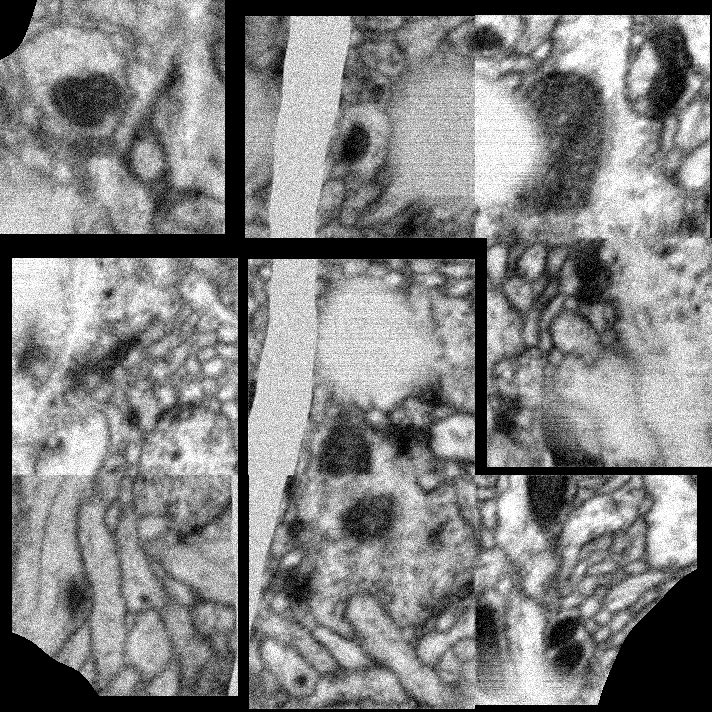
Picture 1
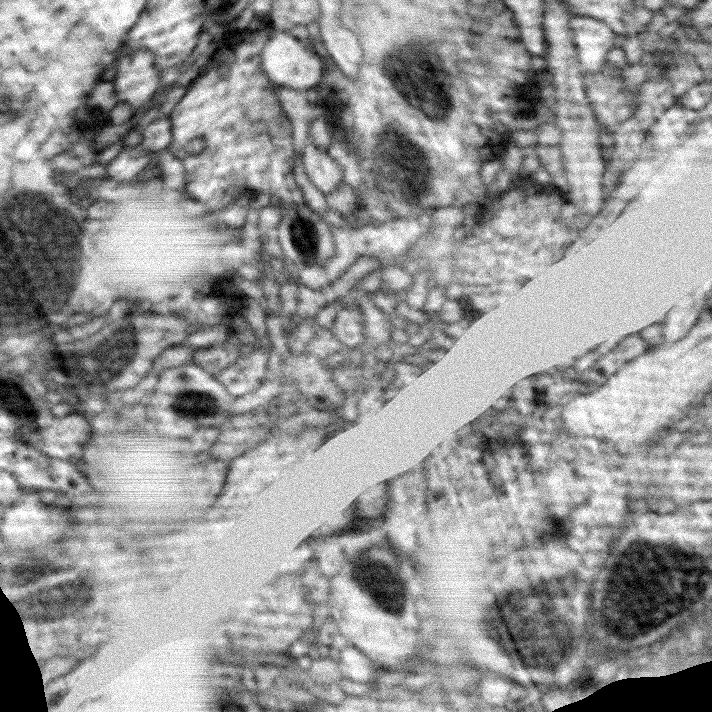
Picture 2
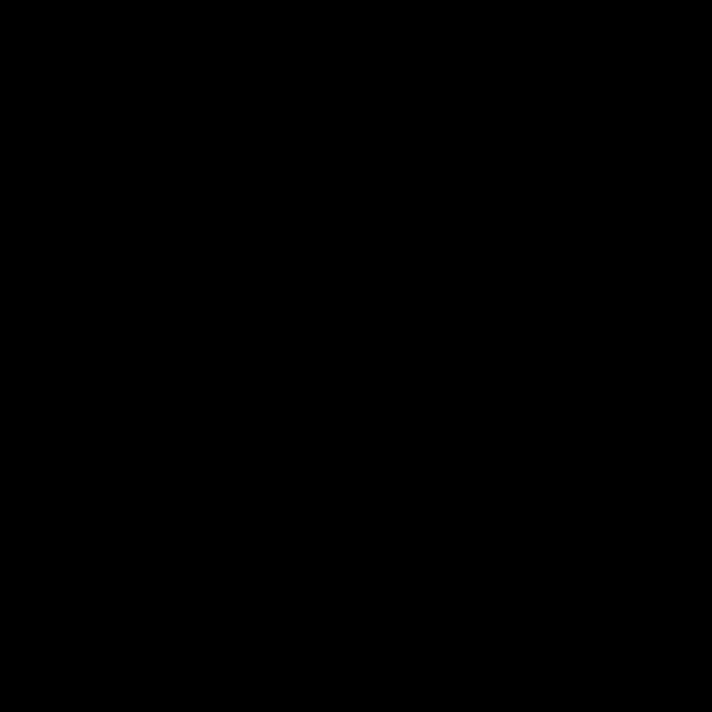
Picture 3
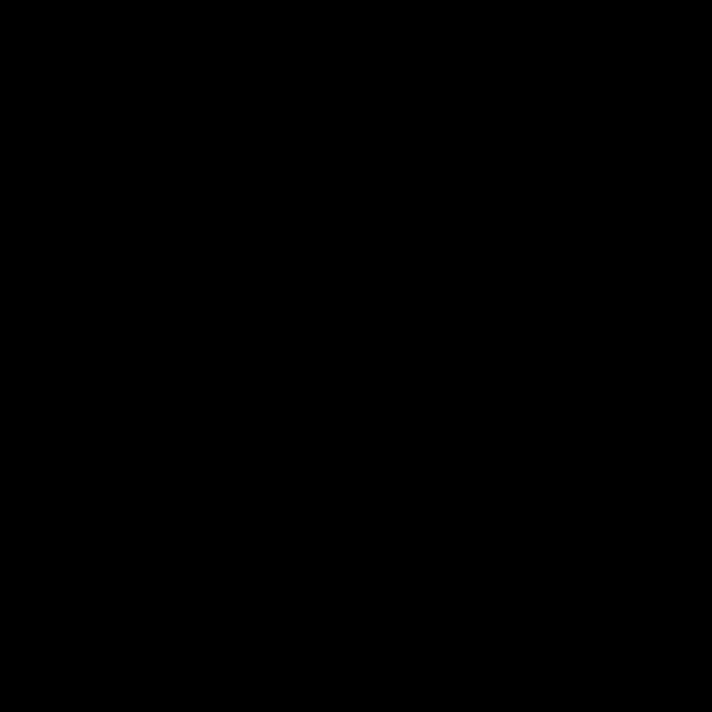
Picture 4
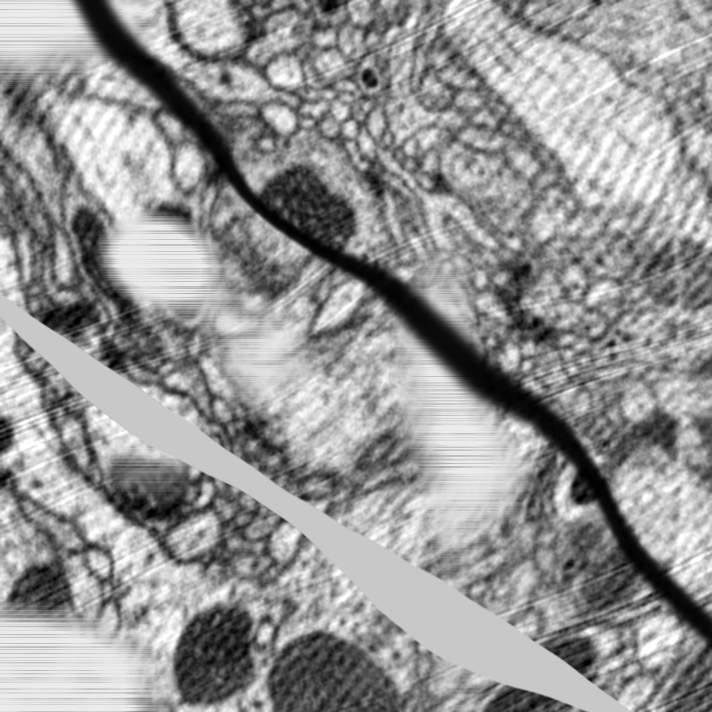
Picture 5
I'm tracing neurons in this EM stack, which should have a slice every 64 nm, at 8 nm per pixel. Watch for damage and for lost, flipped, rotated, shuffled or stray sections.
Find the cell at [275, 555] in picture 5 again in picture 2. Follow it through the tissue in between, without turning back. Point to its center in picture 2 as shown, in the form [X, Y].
[127, 165]

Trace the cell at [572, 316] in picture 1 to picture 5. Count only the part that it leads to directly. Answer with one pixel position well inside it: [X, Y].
[195, 538]

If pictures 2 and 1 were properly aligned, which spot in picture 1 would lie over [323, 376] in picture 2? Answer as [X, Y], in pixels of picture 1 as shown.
[215, 228]

